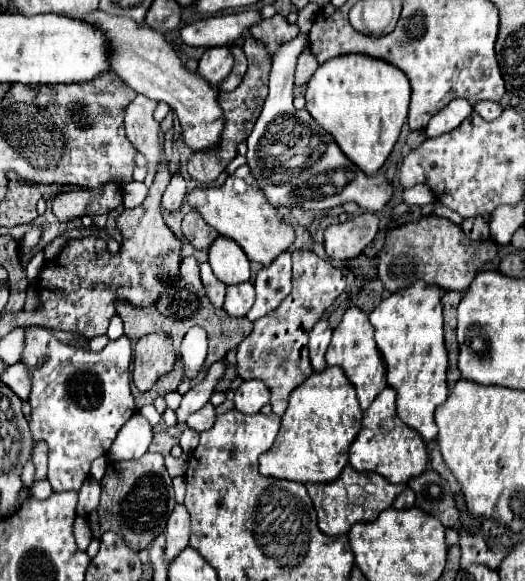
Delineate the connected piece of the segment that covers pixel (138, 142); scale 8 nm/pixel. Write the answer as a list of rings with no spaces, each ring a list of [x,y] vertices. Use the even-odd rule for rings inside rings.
[[[137,95],[129,107],[125,109],[125,129],[127,137],[133,143],[133,147],[143,153],[149,161],[149,175],[145,179],[145,185],[149,187],[153,181],[153,173],[159,163],[159,123],[153,119],[153,111],[157,107],[157,101],[147,99],[145,95]]]

